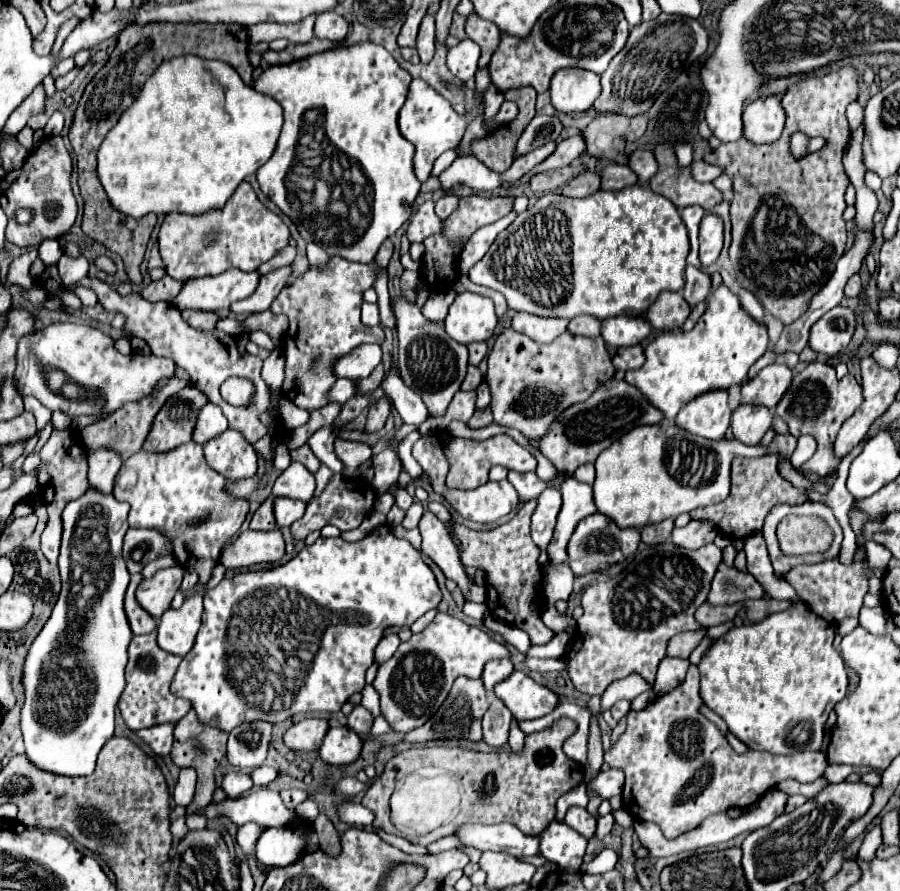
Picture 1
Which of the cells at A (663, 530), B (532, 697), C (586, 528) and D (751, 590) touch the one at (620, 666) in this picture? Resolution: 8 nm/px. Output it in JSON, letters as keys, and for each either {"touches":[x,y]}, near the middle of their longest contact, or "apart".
{"A":{"touches":[654,544]},"B":"apart","C":{"touches":[636,550]},"D":{"touches":[711,582]}}

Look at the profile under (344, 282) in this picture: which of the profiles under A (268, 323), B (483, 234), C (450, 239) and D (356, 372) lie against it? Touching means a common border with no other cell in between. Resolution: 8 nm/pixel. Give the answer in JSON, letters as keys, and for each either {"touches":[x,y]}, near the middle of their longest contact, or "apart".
{"A":{"touches":[287,327]},"B":"apart","C":"apart","D":{"touches":[351,353]}}

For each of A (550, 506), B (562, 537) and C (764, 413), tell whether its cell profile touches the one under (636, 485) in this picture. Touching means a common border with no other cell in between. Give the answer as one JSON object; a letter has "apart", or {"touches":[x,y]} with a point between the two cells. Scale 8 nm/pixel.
{"A":"apart","B":{"touches":[593,498]},"C":{"touches":[745,443]}}

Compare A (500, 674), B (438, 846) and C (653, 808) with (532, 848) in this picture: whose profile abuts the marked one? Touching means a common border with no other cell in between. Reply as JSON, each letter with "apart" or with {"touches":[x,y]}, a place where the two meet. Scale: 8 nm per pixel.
{"A":"apart","B":{"touches":[459,839]},"C":"apart"}

